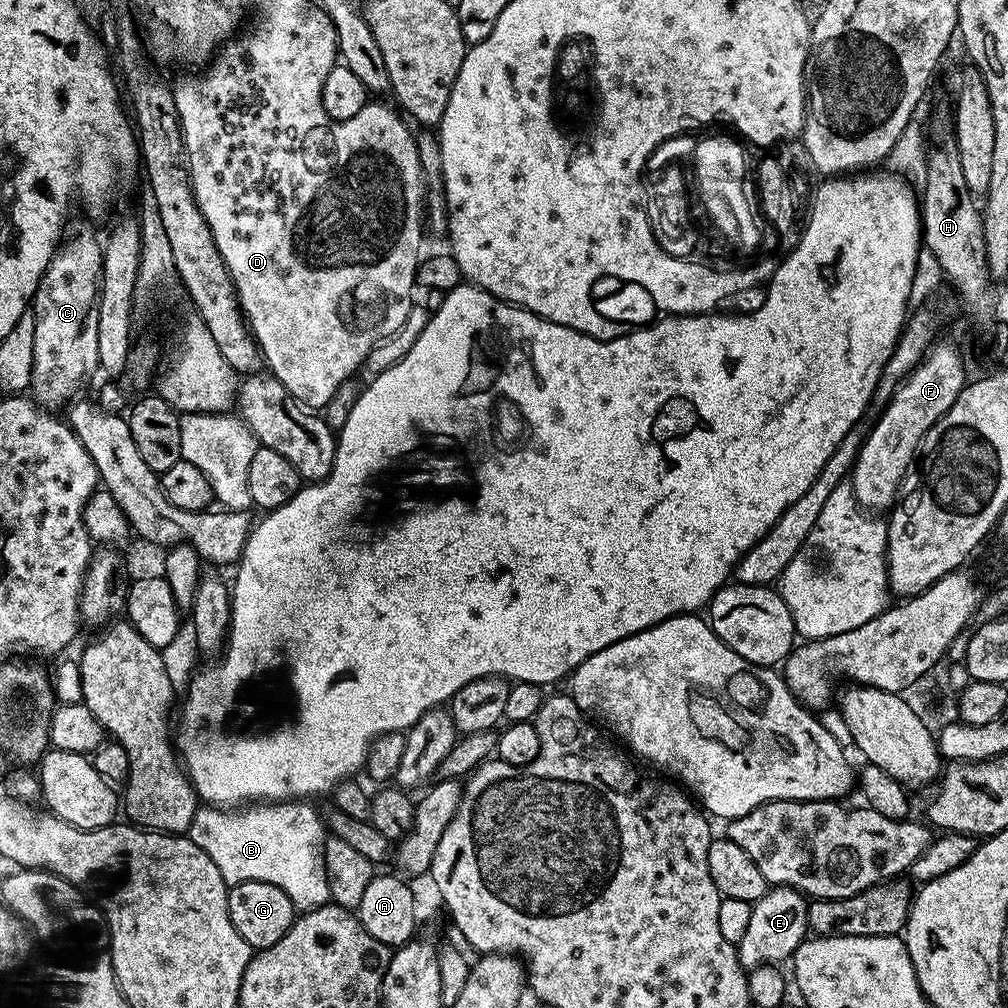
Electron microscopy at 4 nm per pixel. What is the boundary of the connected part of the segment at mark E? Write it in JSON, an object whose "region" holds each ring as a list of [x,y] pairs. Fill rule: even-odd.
{"region":[[[775,885],[768,890],[766,895],[756,900],[752,905],[749,925],[742,936],[742,942],[737,945],[740,964],[746,970],[751,970],[760,964],[778,964],[781,963],[780,960],[787,961],[796,952],[797,946],[807,937],[809,929],[808,905],[804,894],[794,891],[788,885]]]}

